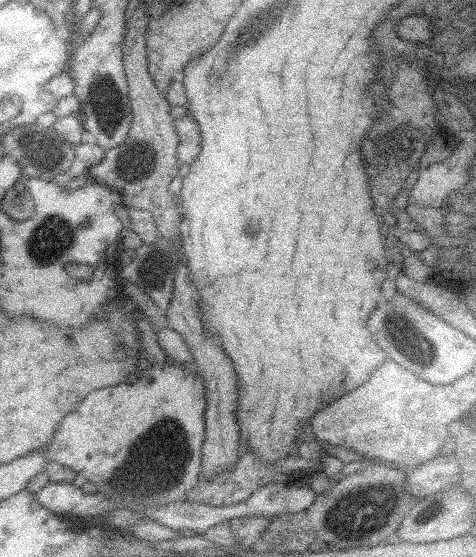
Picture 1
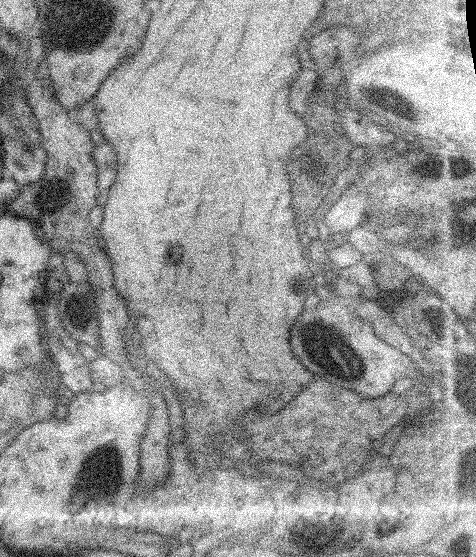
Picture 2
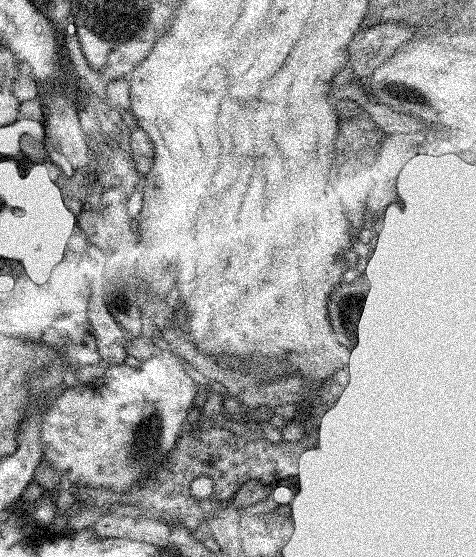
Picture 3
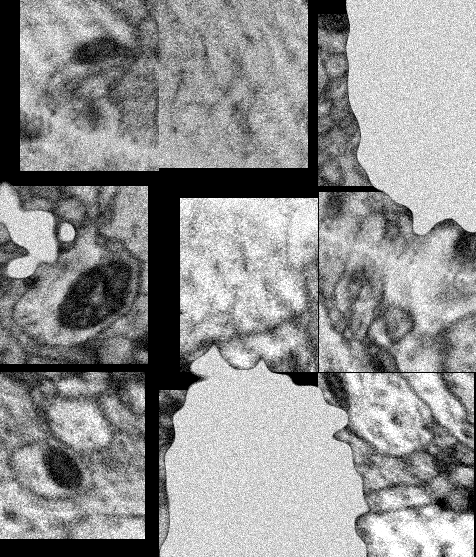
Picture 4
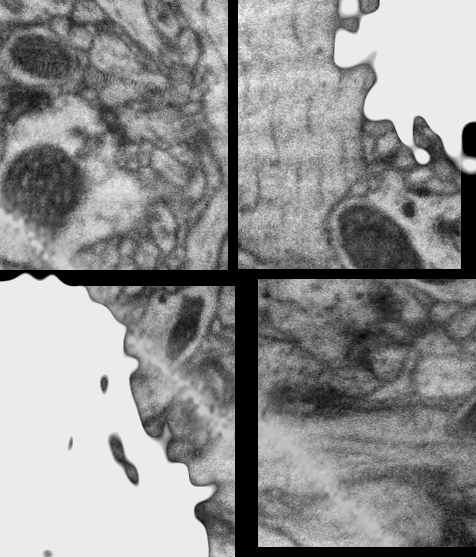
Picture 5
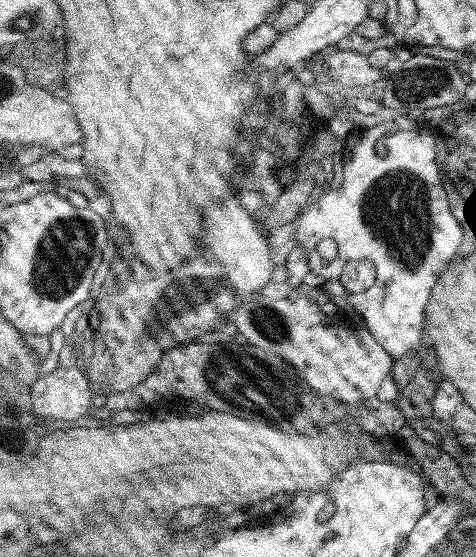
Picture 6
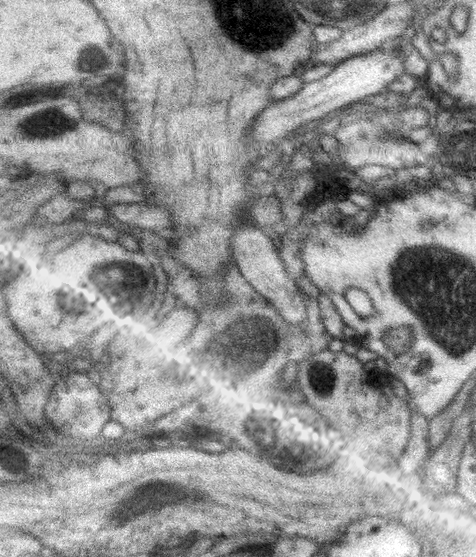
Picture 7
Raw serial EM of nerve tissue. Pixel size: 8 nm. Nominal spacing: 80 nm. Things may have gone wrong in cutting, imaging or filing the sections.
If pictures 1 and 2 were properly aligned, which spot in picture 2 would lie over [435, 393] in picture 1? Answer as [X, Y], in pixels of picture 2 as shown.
[367, 408]

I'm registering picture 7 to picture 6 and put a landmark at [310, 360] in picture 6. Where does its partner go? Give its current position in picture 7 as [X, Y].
[345, 422]

